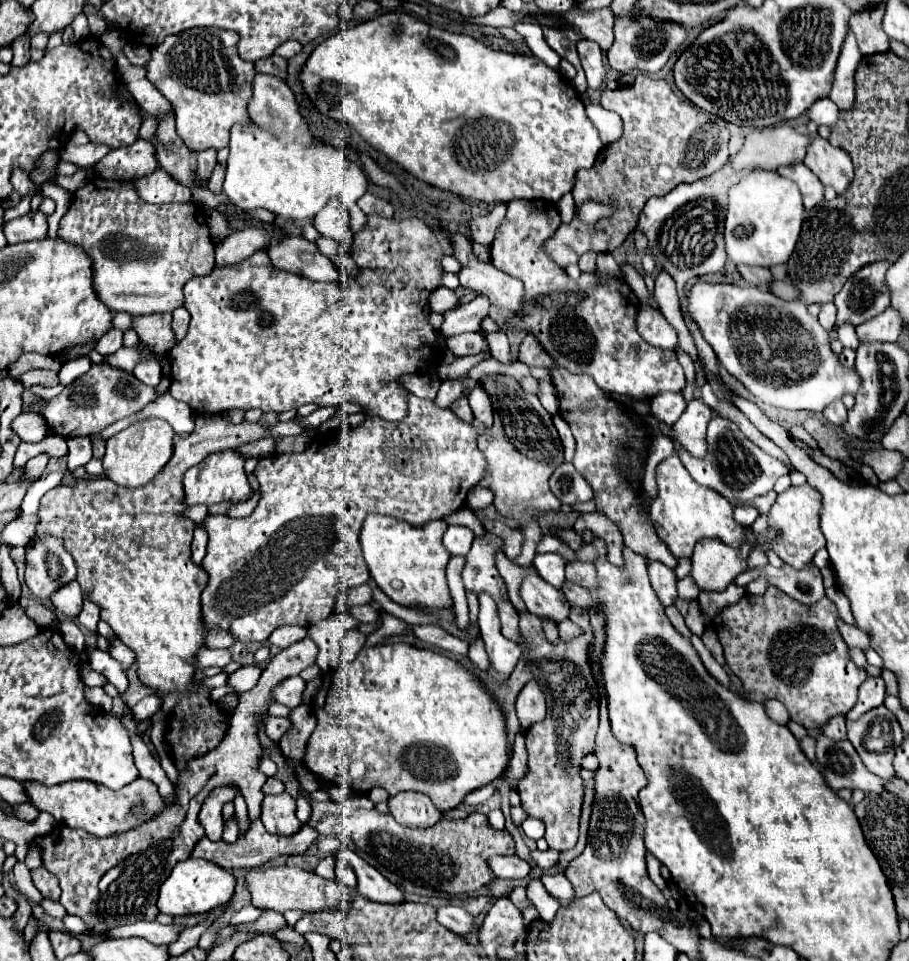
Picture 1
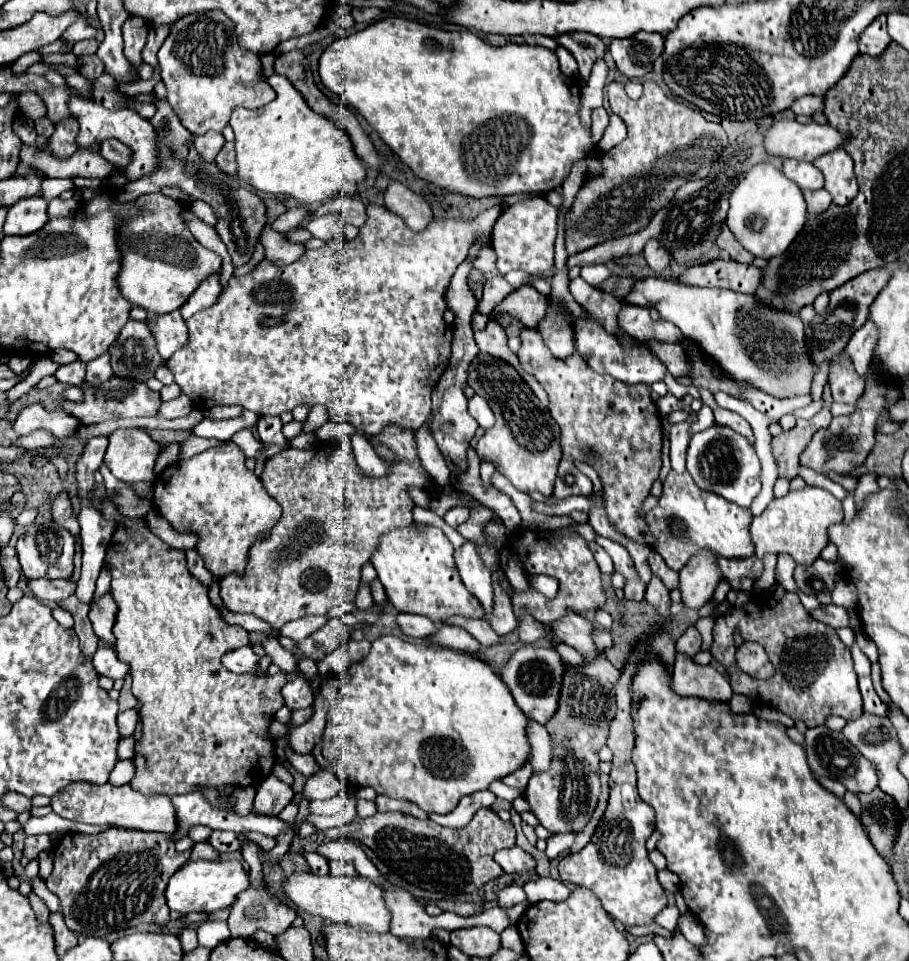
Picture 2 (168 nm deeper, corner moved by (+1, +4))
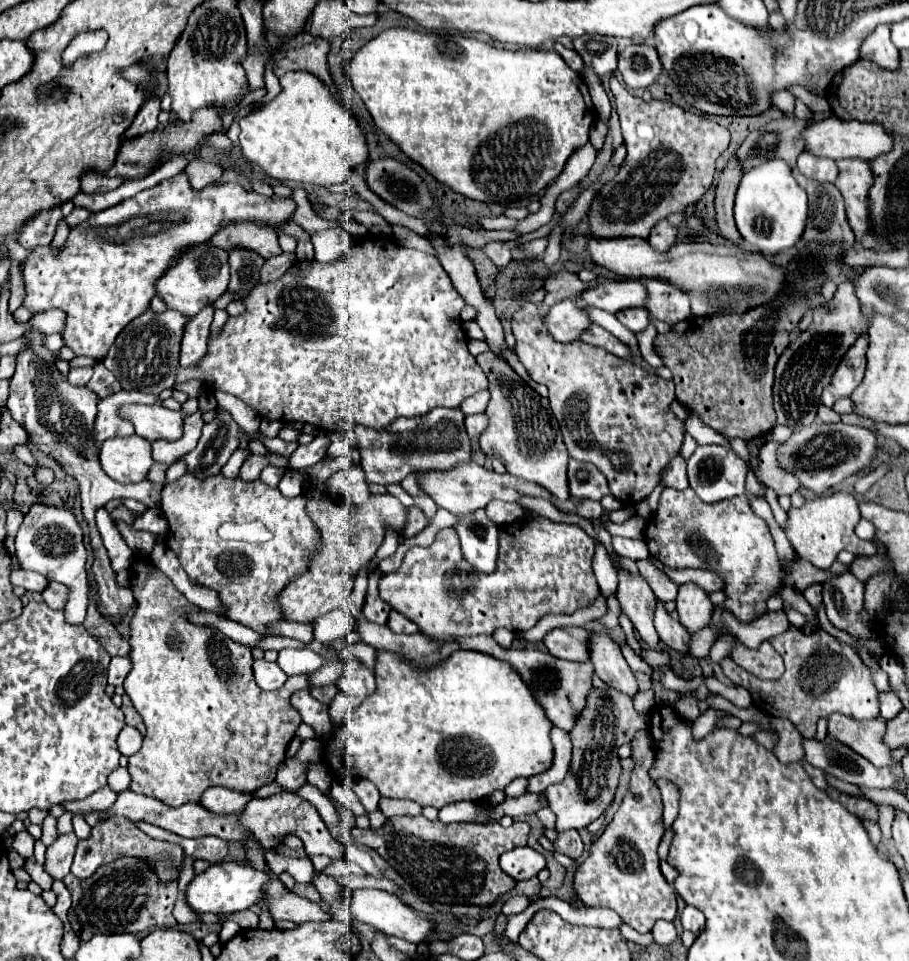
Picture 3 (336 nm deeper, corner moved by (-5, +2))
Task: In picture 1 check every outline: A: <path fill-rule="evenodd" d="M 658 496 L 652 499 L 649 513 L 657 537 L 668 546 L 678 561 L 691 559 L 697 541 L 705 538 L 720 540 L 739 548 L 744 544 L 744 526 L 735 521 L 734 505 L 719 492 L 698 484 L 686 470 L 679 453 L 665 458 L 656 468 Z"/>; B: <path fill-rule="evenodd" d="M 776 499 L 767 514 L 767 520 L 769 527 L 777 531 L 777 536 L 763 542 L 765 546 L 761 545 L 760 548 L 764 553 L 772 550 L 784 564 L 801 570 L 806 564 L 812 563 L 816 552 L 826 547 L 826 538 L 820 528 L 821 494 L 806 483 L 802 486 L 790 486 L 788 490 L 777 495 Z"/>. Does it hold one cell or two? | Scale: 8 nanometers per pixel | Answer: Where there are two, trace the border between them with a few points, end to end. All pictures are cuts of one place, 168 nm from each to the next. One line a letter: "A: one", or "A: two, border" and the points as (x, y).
A: one
B: one

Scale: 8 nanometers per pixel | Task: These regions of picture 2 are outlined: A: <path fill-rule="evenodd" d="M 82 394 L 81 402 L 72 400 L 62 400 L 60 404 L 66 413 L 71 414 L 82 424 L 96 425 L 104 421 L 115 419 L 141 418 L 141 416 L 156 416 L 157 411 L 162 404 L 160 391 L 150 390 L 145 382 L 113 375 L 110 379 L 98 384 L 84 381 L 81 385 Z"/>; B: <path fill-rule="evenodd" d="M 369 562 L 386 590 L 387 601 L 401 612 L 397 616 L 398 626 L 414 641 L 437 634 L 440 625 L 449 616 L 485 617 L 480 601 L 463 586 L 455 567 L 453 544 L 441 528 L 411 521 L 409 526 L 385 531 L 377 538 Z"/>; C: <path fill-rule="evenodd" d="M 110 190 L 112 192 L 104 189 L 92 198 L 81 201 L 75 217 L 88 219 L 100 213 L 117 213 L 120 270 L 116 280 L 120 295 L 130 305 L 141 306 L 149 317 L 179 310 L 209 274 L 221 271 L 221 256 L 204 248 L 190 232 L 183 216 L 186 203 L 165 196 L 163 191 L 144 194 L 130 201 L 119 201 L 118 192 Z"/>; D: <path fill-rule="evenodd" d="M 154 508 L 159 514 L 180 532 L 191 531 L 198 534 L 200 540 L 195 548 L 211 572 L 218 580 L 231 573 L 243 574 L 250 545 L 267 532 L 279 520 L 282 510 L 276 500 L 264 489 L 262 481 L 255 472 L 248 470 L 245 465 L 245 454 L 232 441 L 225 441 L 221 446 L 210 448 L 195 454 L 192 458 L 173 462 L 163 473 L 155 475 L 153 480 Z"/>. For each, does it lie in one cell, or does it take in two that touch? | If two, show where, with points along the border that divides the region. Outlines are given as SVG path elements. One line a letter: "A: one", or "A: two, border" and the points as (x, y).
A: one
B: two, border (401, 613), (409, 612), (425, 615), (439, 626)
C: one
D: one

